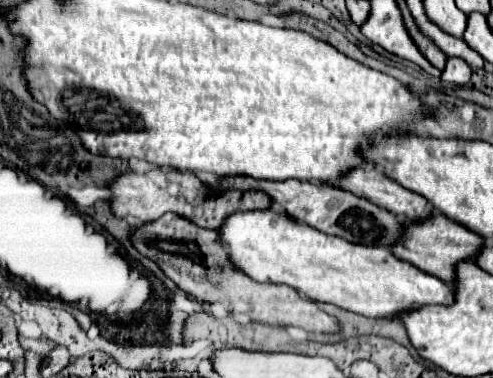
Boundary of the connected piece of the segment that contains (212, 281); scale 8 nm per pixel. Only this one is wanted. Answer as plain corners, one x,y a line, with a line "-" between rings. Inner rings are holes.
165,214
161,220
135,226
133,246
147,258
155,260
161,270
185,292
203,302
221,302
231,314
247,314
251,320
269,326
297,326
307,332
317,334
337,334
341,326
337,318
323,312
315,302
303,298
297,290
281,284
261,284
241,272
231,260
227,250
217,238
217,232
195,226
193,222
177,216

